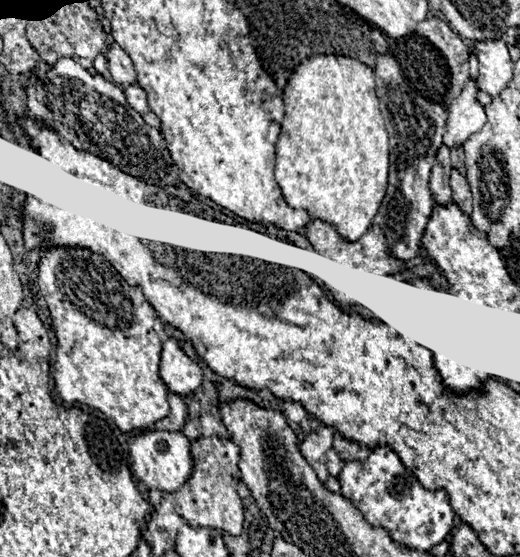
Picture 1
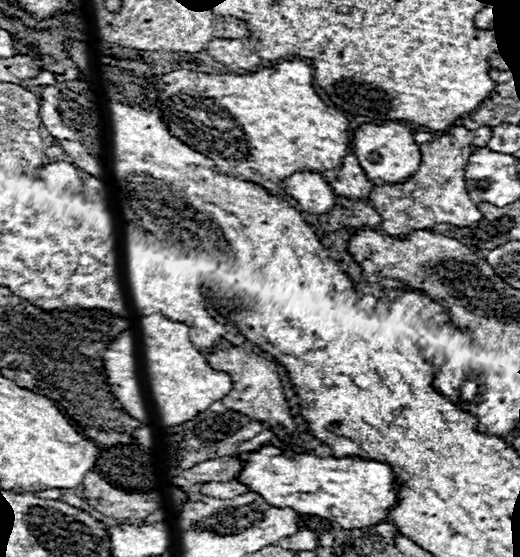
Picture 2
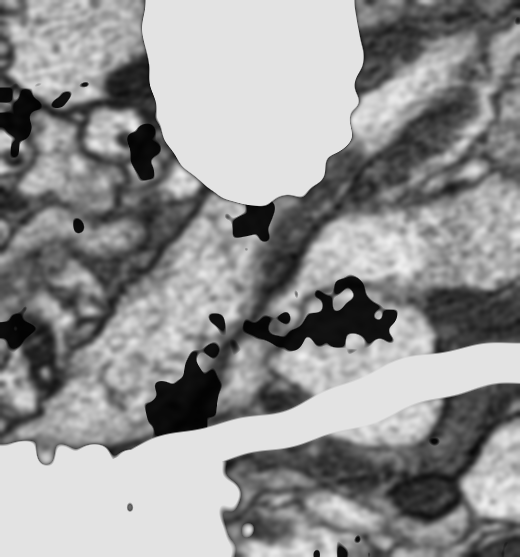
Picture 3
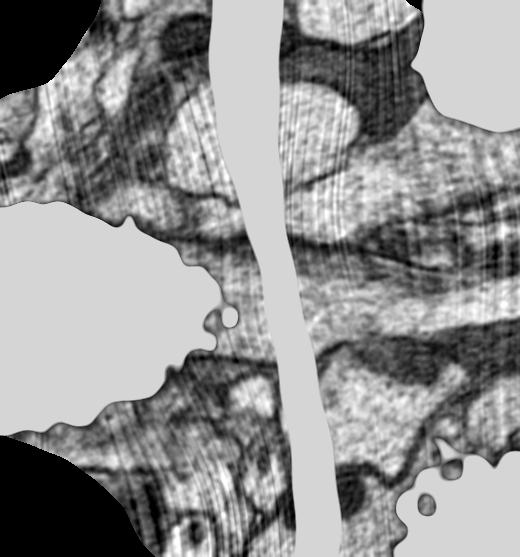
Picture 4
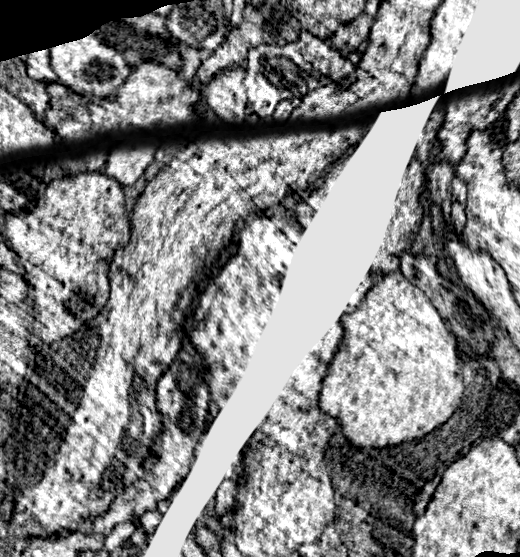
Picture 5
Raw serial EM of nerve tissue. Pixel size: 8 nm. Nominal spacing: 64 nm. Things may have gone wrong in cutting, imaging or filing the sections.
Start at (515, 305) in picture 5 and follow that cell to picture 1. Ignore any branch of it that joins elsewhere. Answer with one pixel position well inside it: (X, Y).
(467, 115)

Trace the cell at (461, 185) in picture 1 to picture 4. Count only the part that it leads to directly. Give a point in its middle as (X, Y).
(88, 133)

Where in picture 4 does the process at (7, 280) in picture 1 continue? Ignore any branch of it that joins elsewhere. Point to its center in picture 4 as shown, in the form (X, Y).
(507, 403)

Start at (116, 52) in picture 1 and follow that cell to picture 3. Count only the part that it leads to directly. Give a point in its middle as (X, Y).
(473, 171)

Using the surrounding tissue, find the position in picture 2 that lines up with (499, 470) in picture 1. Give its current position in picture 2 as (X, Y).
(471, 495)

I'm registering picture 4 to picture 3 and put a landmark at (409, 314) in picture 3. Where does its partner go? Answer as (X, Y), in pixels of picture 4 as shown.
(343, 135)

